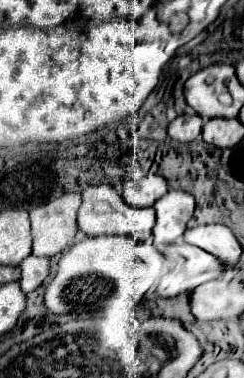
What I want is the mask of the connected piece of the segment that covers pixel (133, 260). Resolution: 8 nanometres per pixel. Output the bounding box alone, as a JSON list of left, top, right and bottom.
[44,235,160,321]

